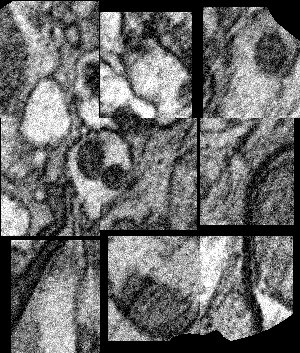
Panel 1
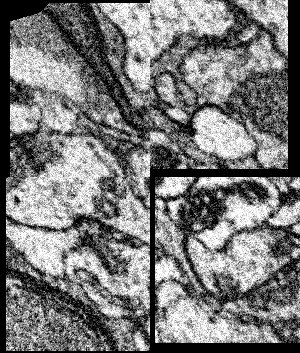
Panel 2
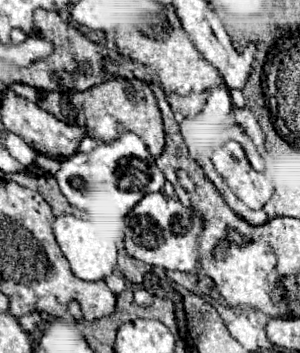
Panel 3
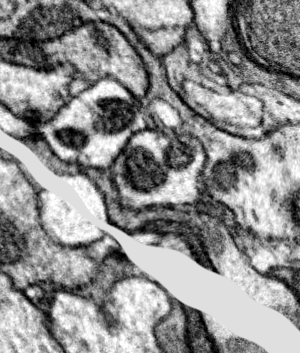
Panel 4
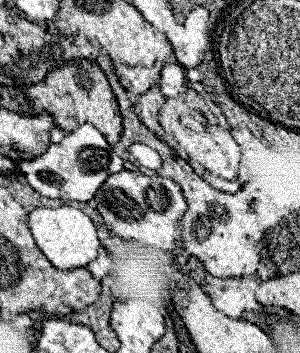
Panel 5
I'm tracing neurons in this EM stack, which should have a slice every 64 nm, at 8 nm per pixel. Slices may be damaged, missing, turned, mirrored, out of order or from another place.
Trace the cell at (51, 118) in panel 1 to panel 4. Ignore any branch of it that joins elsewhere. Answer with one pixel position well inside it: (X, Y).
(71, 218)

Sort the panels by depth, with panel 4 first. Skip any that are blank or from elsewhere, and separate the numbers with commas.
4, 5, 3, 1, 2

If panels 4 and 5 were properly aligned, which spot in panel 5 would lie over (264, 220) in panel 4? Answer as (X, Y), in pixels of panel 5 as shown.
(237, 262)

